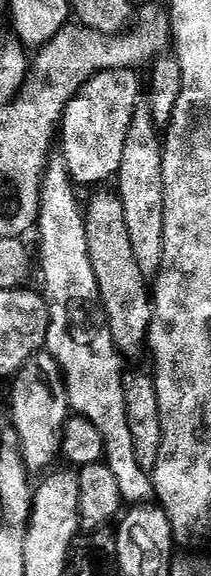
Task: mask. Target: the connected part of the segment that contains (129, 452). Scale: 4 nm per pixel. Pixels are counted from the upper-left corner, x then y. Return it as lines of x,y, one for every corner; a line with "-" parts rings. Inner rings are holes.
53,157
49,160
49,168
45,171
45,180
41,182
41,214
37,217
37,227
41,231
41,275
45,278
45,288
43,294
45,304
49,306
49,328
47,329
47,337
45,338
45,347
49,354
55,357
55,361
61,366
61,373
65,376
65,388
69,394
69,406
76,414
83,416
87,421
91,421
91,425
95,425
95,429
99,429
99,437
103,439
105,446
105,454
103,461
111,469
111,473
115,475
115,481
119,484
119,493
122,500
129,505
149,505
154,502
153,494
153,477
146,468
139,466
135,457
134,442
131,441
131,430
127,423
127,410
124,405
124,377
122,356
117,354
117,347
113,344
111,337
111,329
109,322
105,316
105,307
101,304
101,294
99,293
99,281
95,281
95,269
91,269
91,253
89,252
89,242
87,241
87,229
85,228
85,216
83,214
83,203
77,200
75,192
75,184
69,177
69,170
65,168
65,160
60,157

